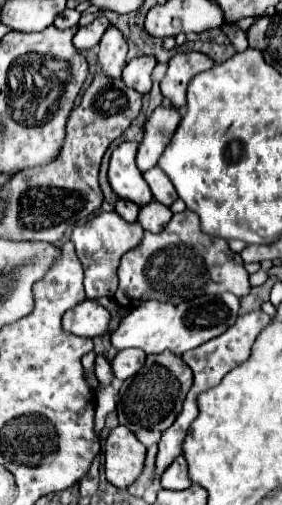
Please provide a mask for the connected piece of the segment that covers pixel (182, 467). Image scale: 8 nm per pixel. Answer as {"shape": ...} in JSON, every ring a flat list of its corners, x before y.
{"shape":[[178,455,170,467,162,475,162,487,164,489,186,489,190,487,192,481,188,477,188,463,182,455]]}

